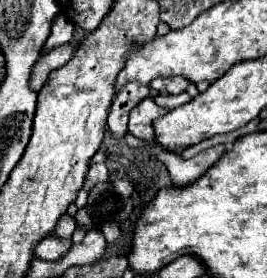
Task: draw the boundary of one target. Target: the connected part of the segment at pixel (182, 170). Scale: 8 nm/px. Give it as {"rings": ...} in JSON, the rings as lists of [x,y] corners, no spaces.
{"rings":[[[219,144],[219,146],[213,146],[213,148],[207,148],[205,152],[199,152],[197,156],[193,156],[189,160],[181,158],[179,154],[161,152],[159,148],[153,150],[153,156],[159,158],[167,166],[175,186],[185,186],[191,180],[197,180],[207,168],[211,168],[221,158],[223,152],[225,152],[225,146]]]}

